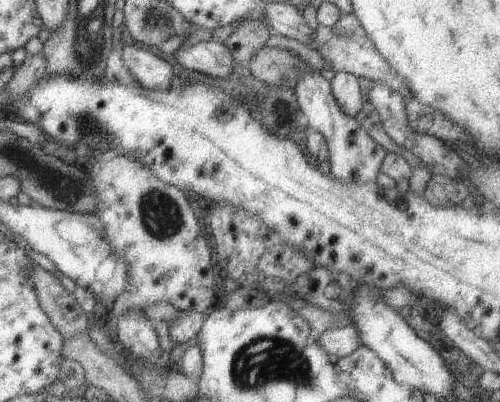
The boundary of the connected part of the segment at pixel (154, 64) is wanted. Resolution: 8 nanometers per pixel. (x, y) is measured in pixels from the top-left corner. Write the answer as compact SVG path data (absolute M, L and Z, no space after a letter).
M123 44L121 48L121 60L127 72L141 82L141 86L147 88L167 88L171 86L169 80L173 76L173 70L167 62L153 56L149 50L143 50L135 44Z

